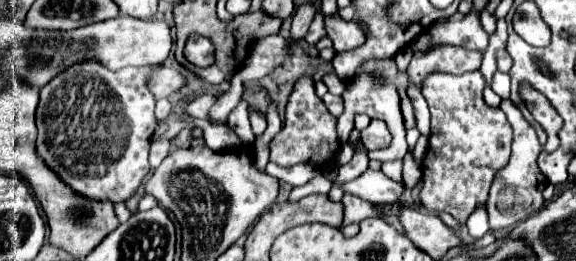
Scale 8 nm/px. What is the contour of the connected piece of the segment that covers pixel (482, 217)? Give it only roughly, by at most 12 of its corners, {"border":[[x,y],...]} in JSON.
{"border":[[486,207],[468,217],[466,227],[472,239],[490,231]]}

